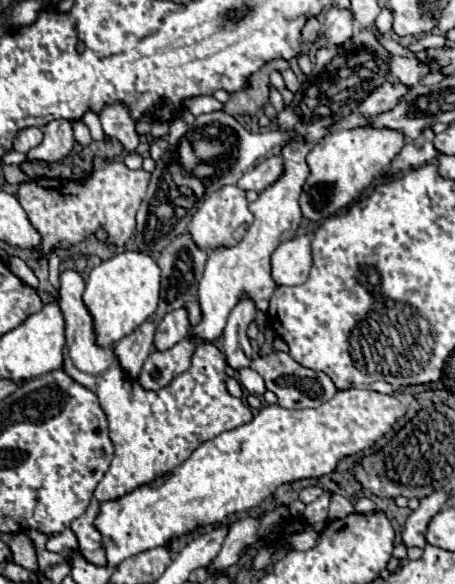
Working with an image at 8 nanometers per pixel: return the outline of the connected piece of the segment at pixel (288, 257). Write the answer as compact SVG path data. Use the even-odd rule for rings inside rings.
M300 235L278 245L272 253L272 279L276 285L300 285L312 267L310 237Z

